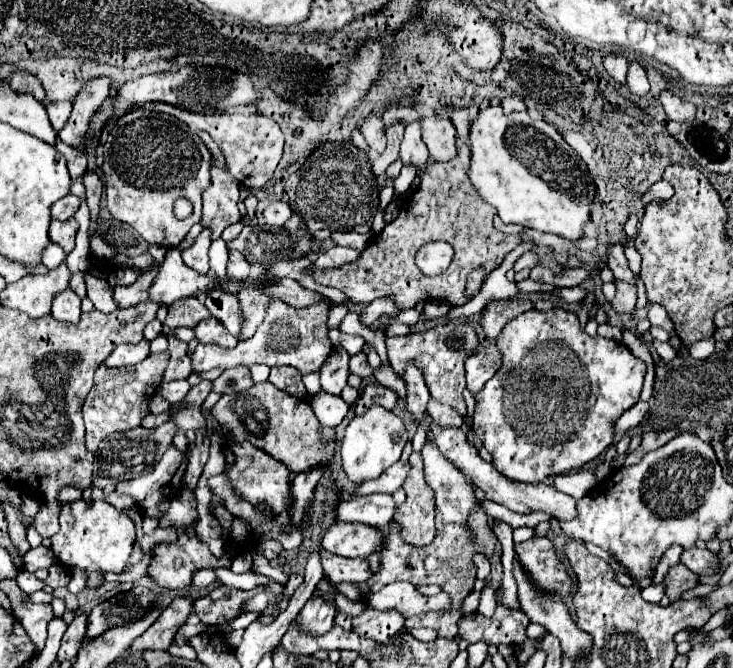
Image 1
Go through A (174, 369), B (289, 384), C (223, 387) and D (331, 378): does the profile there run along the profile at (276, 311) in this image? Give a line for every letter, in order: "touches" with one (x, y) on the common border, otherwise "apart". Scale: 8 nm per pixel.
A: touches (191, 363)
B: touches (289, 365)
C: touches (236, 367)
D: touches (327, 359)

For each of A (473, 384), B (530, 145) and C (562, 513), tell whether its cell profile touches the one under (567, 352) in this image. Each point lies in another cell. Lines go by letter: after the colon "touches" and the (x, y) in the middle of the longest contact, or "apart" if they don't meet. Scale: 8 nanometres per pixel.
A: touches (495, 371)
B: apart
C: touches (513, 479)

